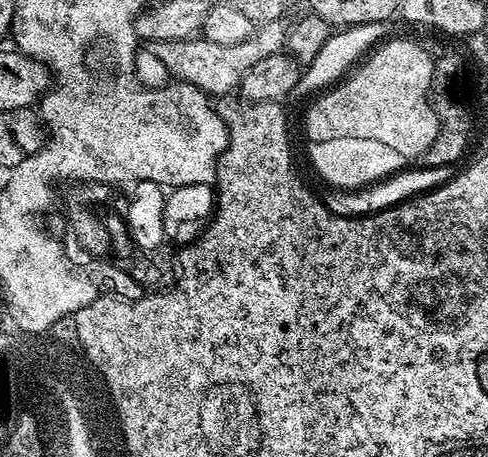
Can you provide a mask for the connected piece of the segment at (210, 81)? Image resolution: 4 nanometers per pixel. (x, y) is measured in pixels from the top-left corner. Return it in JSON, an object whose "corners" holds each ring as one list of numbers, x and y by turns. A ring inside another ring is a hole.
{"corners":[[286,19,274,20,256,29,254,35,245,42,237,42,237,46,221,46,221,42,213,42,206,38,190,40,153,40,149,48,157,59,163,63,167,72,172,72,176,81,192,84,206,92,212,98,227,96,242,85,245,74,249,74,261,58,269,58,269,54,284,51,287,46,289,24]]}

